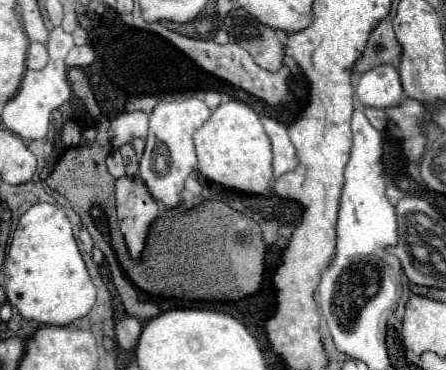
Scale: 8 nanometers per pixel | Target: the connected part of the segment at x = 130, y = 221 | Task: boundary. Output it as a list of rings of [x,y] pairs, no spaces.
[[[133,177],[117,179],[115,187],[119,225],[125,235],[131,259],[139,261],[151,223],[159,217],[159,203],[155,203],[147,187],[143,187],[143,183]]]

